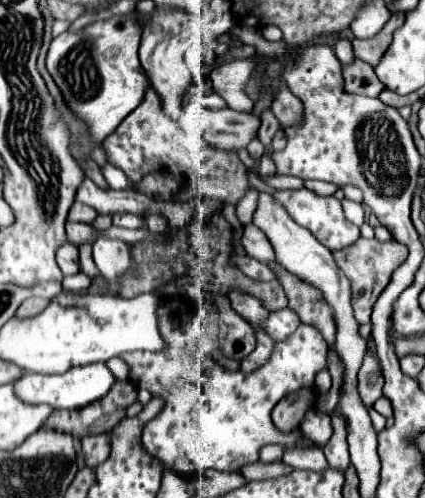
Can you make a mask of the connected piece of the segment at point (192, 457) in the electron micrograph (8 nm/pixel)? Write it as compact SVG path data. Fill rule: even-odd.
M164 297L164 299L160 299L158 315L160 315L160 333L162 333L164 341L168 343L168 349L162 353L136 351L136 353L122 355L122 359L132 365L130 377L136 380L135 386L146 387L152 391L152 395L162 395L166 399L164 409L158 413L158 417L148 421L148 425L142 431L144 447L150 455L160 457L160 461L166 467L176 469L176 473L194 473L194 467L198 471L210 469L210 467L238 471L244 463L258 461L260 447L264 447L268 443L280 443L286 447L286 465L292 465L294 469L314 469L314 471L328 467L320 447L302 447L300 445L302 437L298 431L282 433L280 429L274 427L274 423L270 419L272 407L286 393L312 385L316 373L326 367L326 341L320 335L320 331L316 331L316 327L308 327L302 323L286 341L276 343L274 353L264 367L260 367L252 375L242 375L242 371L234 371L234 373L224 371L216 363L210 363L208 371L194 371L192 359L186 355L186 343L190 341L190 327L192 327L190 317L194 315L194 307L192 307L190 299Z

